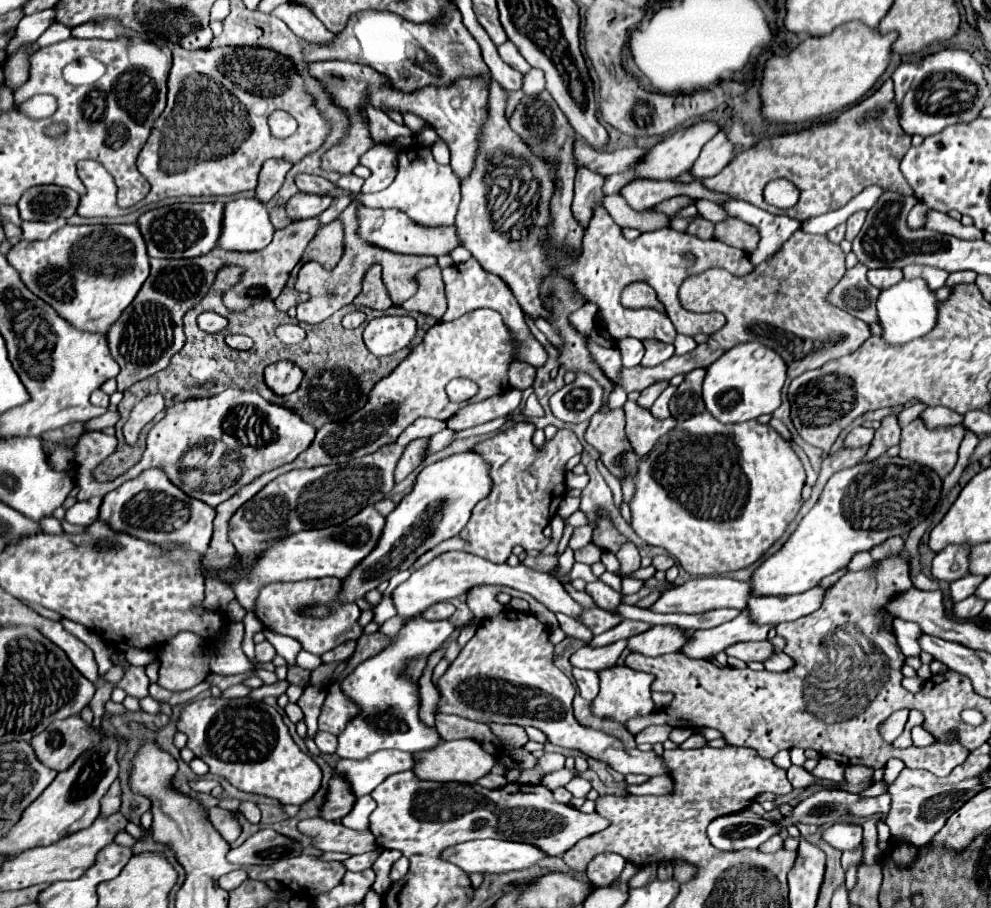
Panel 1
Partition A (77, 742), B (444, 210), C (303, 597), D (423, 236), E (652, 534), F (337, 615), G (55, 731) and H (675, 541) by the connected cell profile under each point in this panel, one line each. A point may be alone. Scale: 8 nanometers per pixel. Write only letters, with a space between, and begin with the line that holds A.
A G
B
C F
D
E H

